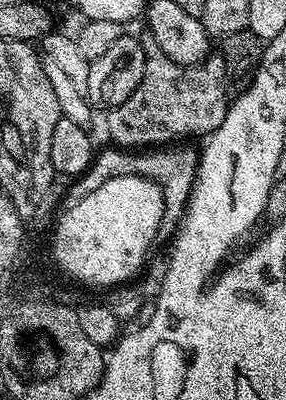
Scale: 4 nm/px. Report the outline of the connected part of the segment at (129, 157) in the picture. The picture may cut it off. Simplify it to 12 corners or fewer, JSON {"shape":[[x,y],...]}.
{"shape":[[107,147],[71,182],[63,204],[126,175],[150,179],[171,242],[196,186],[197,150]]}

